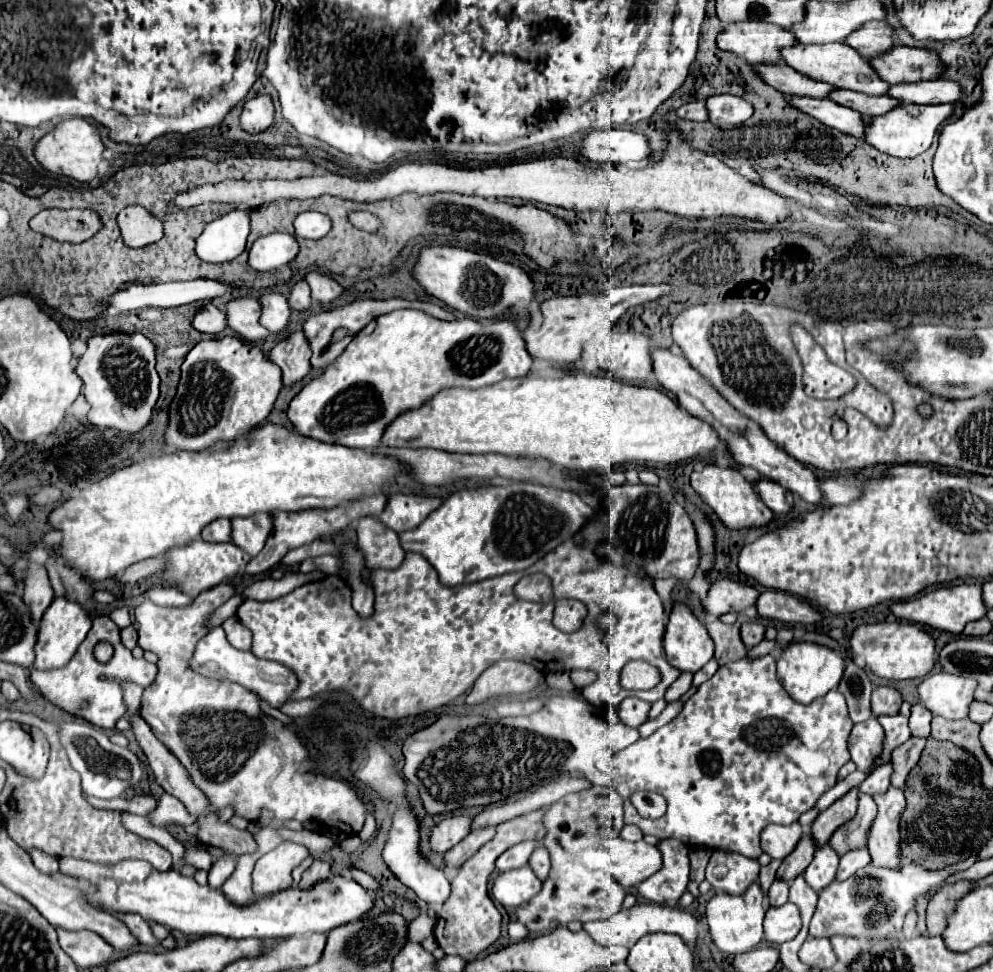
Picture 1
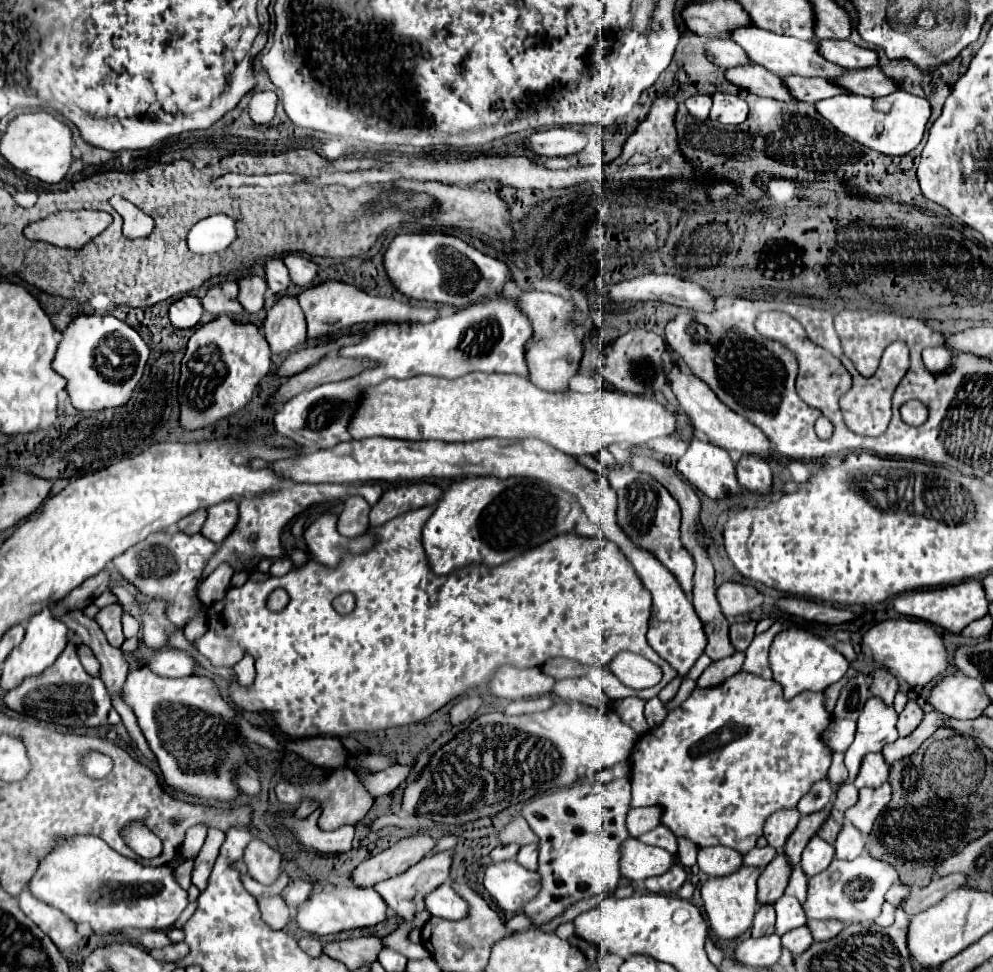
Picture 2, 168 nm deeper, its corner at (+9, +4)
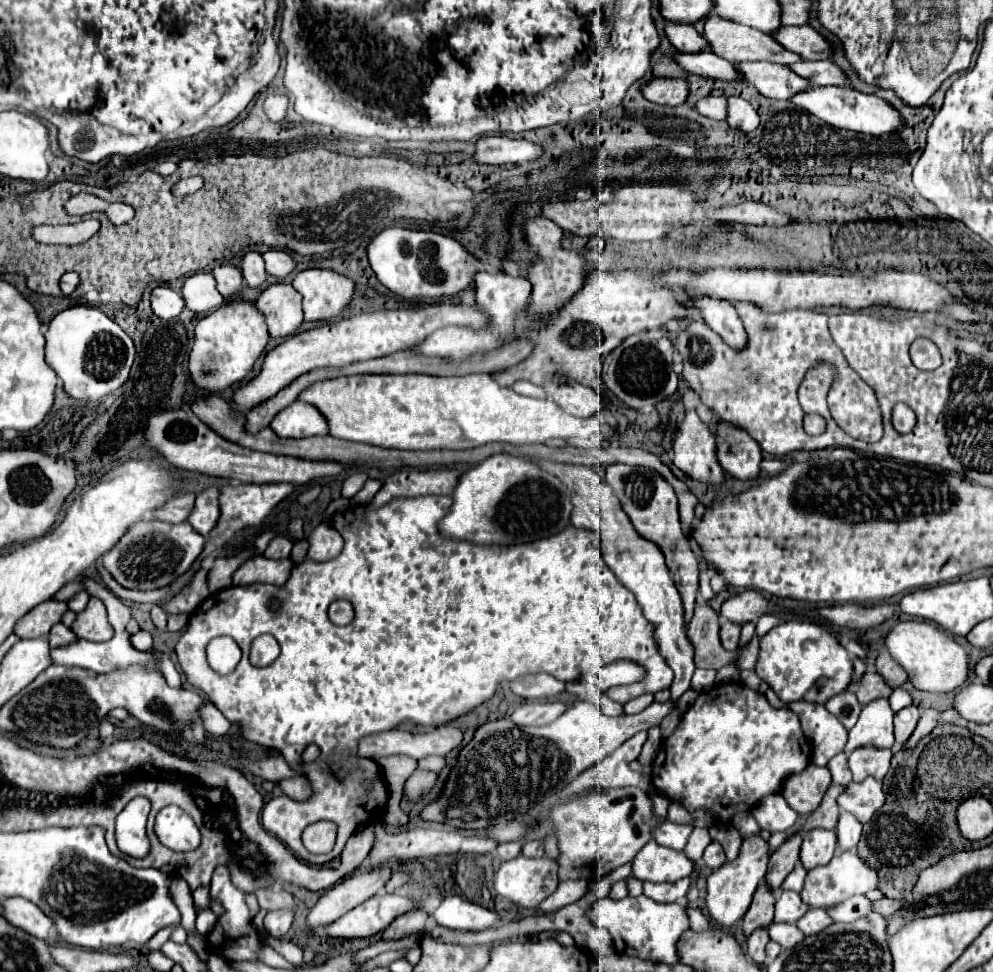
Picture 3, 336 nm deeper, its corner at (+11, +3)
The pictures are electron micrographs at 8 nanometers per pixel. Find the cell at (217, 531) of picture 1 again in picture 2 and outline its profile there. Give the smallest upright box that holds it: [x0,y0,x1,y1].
[177,511,207,535]

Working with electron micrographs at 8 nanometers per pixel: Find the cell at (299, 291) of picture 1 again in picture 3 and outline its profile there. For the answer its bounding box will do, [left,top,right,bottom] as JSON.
[241,252,267,288]

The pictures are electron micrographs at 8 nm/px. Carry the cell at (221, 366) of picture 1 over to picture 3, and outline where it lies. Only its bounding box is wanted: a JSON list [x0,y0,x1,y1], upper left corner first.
[189,298,269,392]

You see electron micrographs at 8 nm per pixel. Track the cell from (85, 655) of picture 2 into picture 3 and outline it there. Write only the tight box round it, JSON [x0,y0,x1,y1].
[47,624,75,648]

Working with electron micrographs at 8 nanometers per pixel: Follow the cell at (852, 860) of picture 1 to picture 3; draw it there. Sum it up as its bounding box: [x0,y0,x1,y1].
[837,812,861,850]

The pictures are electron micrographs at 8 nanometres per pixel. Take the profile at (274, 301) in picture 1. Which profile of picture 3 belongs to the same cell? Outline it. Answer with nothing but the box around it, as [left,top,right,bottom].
[213,264,243,298]

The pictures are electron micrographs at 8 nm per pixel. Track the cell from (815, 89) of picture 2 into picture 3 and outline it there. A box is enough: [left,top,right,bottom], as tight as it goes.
[733,62,809,100]

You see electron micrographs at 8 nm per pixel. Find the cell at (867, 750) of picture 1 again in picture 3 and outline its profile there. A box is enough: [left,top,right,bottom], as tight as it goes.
[765,690,847,766]

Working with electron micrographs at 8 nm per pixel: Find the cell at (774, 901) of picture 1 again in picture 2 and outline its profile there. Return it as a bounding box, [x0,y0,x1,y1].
[751,903,775,937]

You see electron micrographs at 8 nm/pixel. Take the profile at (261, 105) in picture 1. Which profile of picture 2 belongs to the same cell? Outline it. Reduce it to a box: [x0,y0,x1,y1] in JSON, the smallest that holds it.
[247,91,277,123]

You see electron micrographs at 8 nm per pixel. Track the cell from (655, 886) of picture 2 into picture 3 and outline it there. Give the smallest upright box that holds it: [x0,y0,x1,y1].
[643,878,689,902]

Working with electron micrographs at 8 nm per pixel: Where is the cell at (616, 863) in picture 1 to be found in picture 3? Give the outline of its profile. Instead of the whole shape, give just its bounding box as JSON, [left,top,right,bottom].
[633,840,695,882]

